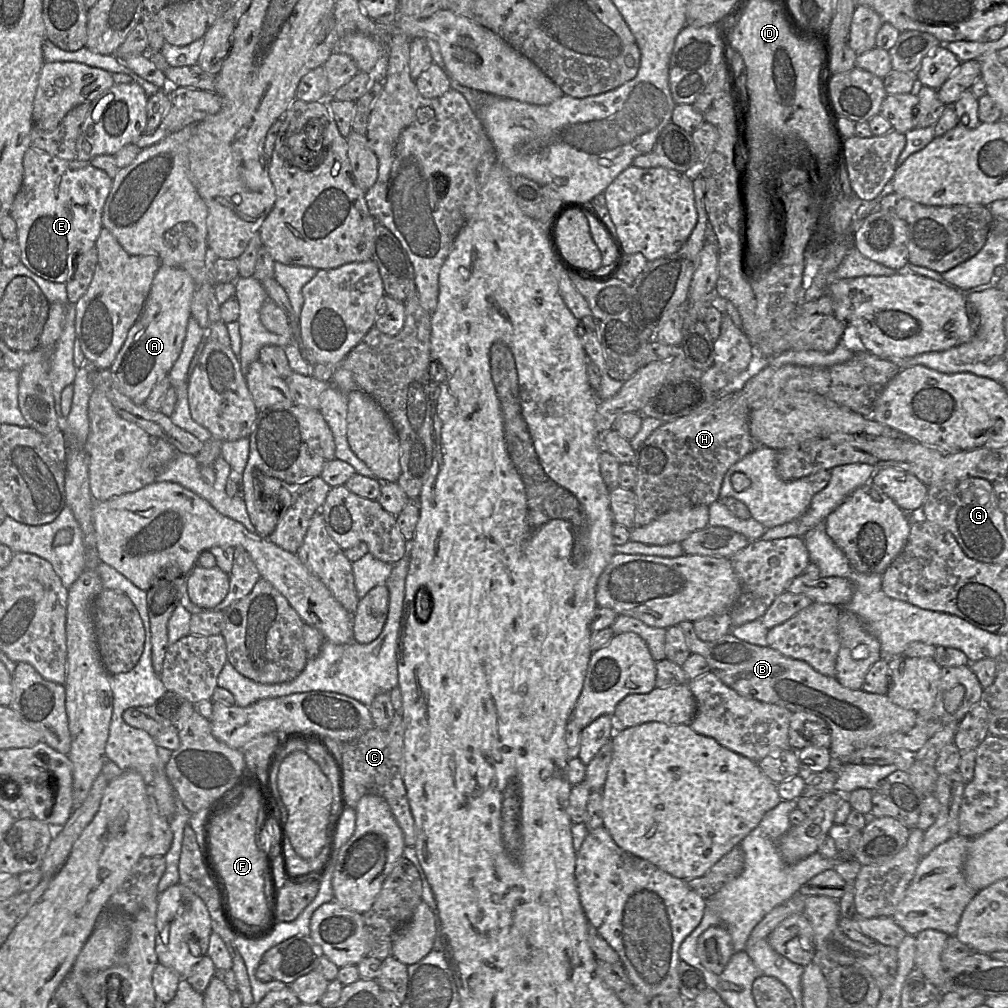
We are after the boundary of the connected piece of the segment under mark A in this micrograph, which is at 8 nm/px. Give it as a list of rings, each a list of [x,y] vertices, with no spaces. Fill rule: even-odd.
[[[161,265],[155,274],[143,310],[109,368],[121,392],[135,404],[145,404],[153,387],[168,376],[179,357],[196,289],[194,280],[182,268]]]

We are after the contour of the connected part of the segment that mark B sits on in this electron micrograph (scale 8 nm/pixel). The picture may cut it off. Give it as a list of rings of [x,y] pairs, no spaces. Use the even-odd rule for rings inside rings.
[[[693,622],[678,624],[691,653],[702,655],[714,672],[738,694],[772,703],[794,712],[805,712],[823,719],[830,730],[829,751],[833,763],[845,759],[858,749],[875,743],[895,732],[905,732],[916,726],[916,712],[894,704],[886,694],[842,686],[835,677],[816,671],[807,662],[790,658],[769,646],[751,644],[727,633],[714,641],[703,641],[695,633]]]

